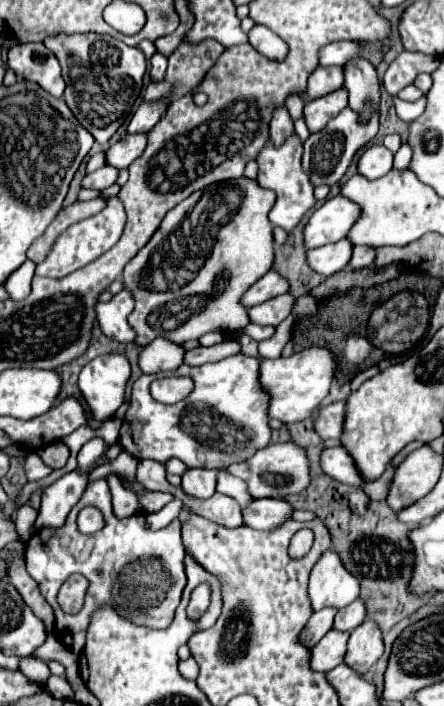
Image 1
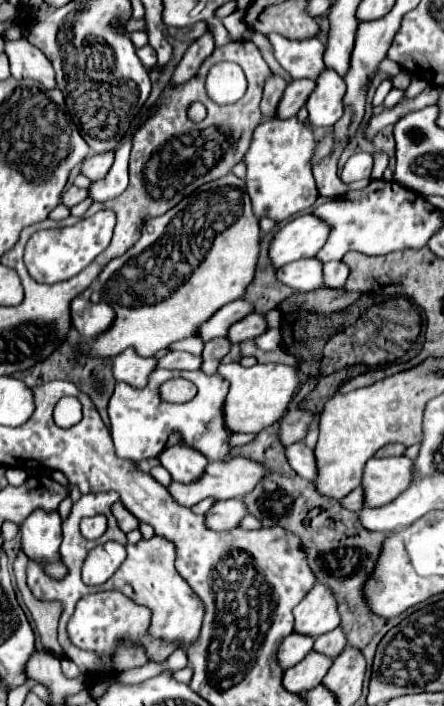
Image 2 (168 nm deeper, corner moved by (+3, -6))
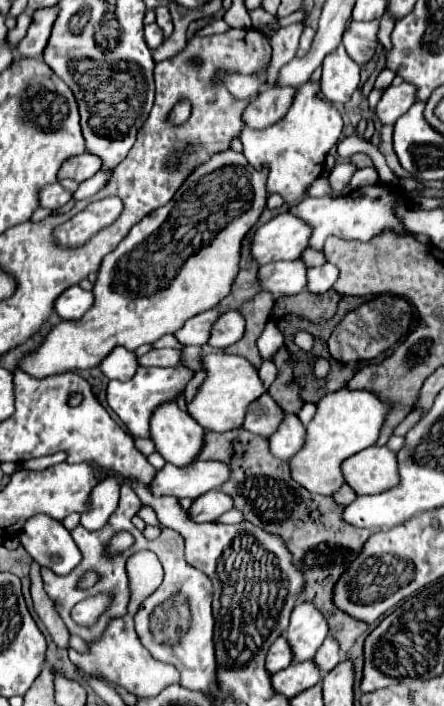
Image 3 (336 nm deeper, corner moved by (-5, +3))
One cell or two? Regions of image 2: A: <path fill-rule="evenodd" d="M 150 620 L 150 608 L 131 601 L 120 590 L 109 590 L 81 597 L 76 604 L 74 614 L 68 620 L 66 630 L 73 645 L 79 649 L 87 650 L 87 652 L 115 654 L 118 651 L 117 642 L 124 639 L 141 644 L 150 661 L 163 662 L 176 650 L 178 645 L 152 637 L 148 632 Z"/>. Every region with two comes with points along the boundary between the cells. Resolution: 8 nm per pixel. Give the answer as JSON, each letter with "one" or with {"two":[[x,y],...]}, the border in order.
{"A":"one"}

